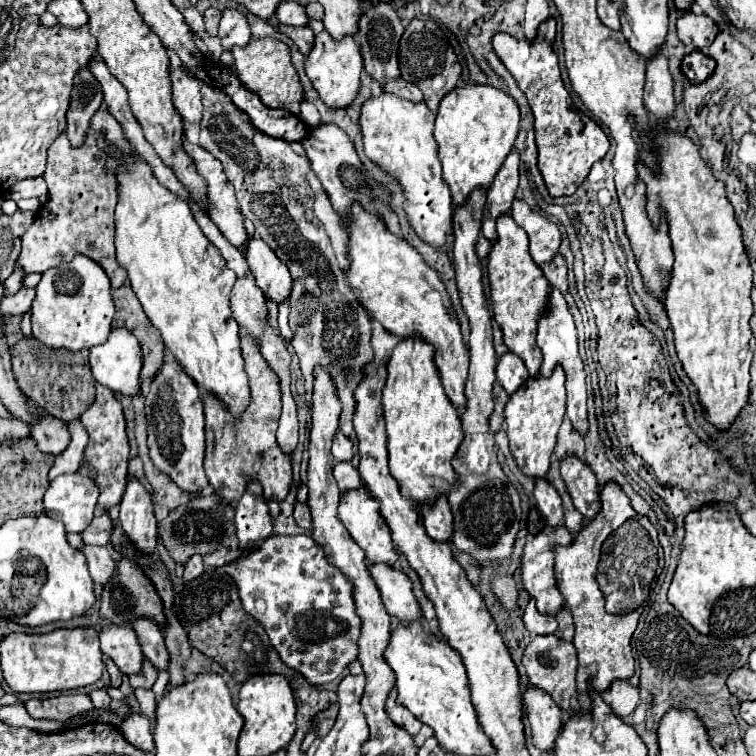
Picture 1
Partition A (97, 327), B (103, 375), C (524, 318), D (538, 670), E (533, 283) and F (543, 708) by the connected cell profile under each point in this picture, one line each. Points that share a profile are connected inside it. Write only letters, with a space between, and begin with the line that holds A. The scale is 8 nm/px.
A
B
C E
D
F

